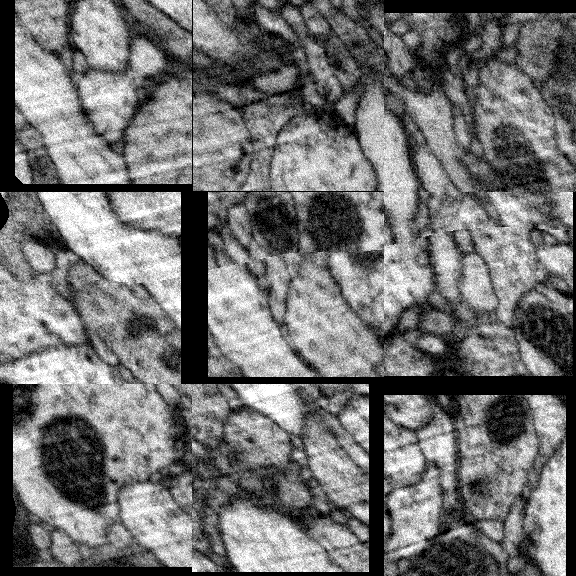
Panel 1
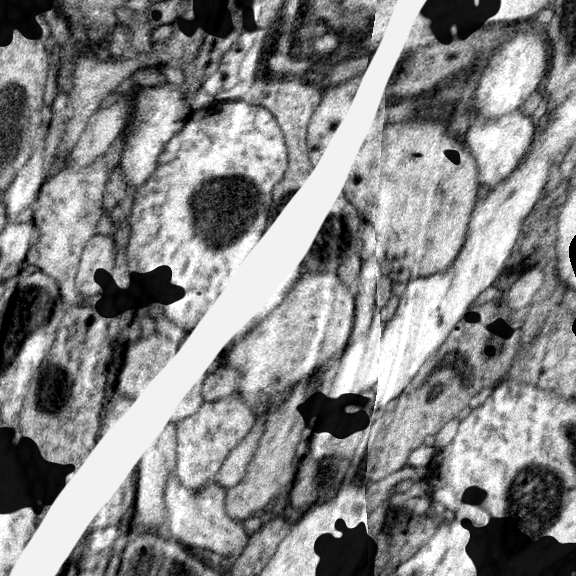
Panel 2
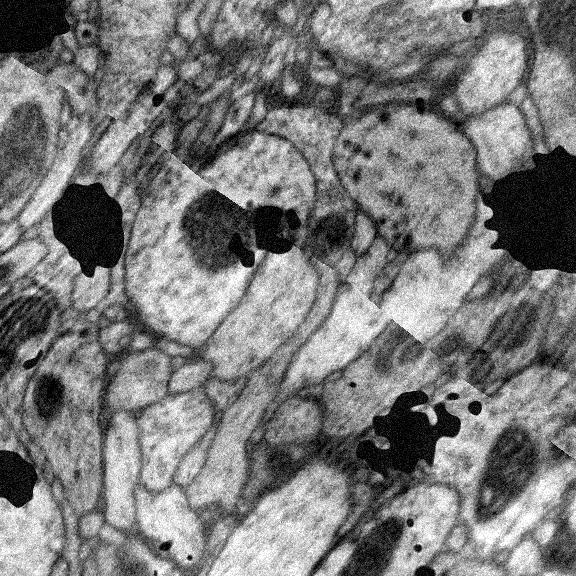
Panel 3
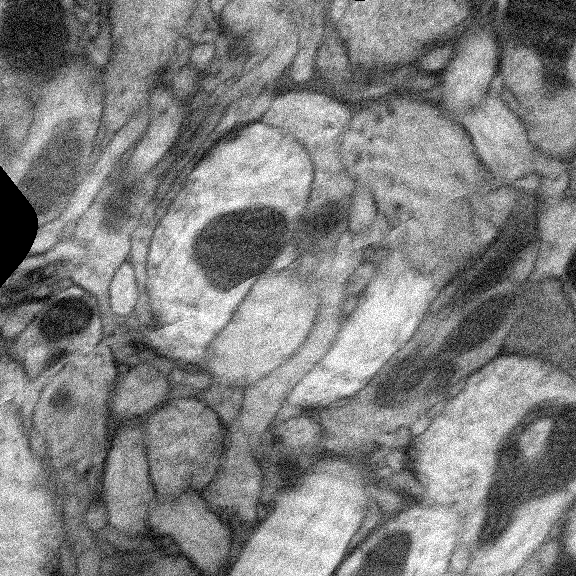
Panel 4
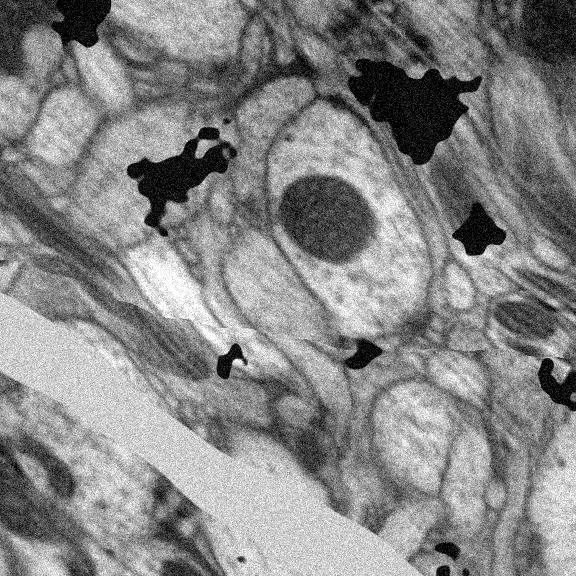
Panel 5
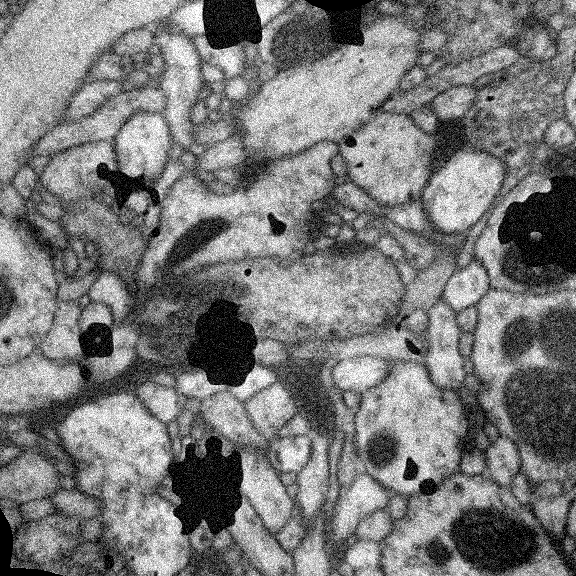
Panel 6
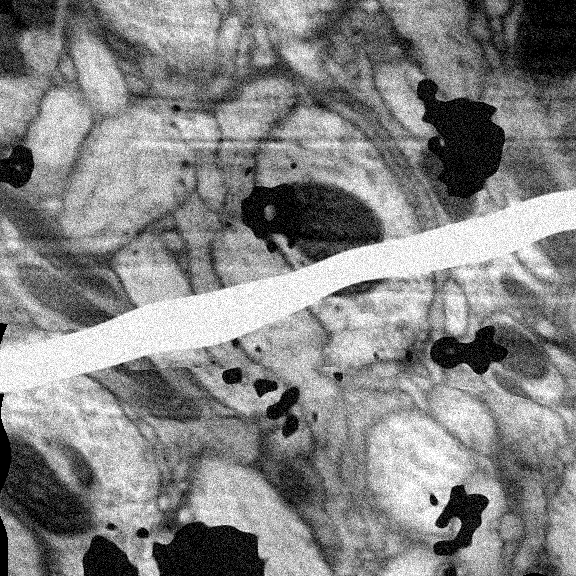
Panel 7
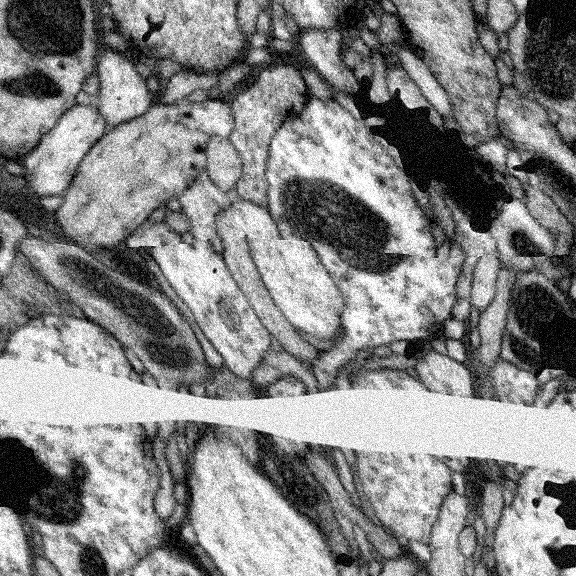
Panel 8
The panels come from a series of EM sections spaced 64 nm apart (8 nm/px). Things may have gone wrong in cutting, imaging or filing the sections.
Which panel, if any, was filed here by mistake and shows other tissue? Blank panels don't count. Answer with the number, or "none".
6

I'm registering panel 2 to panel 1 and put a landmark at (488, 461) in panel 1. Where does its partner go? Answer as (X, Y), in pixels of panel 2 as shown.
(70, 443)

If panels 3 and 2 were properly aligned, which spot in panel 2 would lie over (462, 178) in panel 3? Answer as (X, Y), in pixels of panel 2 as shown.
(462, 201)

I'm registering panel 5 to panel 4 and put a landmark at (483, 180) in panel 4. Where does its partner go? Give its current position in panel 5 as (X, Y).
(89, 167)

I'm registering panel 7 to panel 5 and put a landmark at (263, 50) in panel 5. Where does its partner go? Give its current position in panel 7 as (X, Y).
(237, 53)

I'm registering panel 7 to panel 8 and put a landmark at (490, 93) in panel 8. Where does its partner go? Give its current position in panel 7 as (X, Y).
(479, 82)

